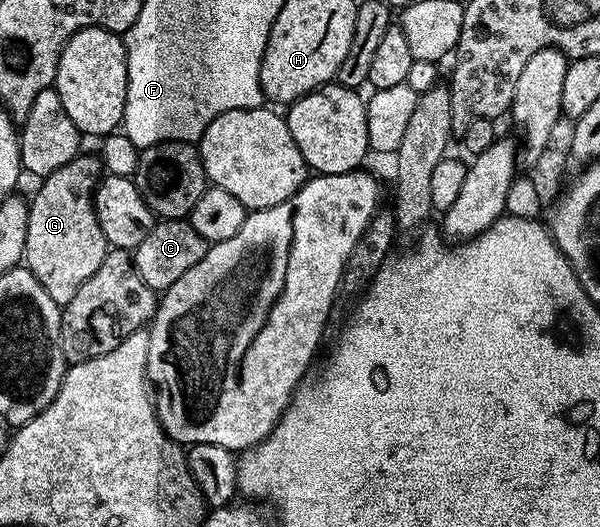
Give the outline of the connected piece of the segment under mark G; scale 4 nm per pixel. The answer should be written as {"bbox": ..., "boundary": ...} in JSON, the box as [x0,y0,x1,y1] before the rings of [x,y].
{"bbox":[23,155,107,305],"boundary":[[[77,155],[67,166],[59,166],[51,175],[40,181],[41,189],[34,194],[33,200],[28,201],[29,221],[27,222],[27,242],[23,257],[24,267],[29,269],[35,278],[39,278],[39,286],[51,294],[51,302],[64,305],[75,298],[79,286],[99,270],[107,251],[105,235],[99,226],[99,218],[95,214],[93,193],[97,191],[98,184],[103,179],[102,162],[96,155]]]}

